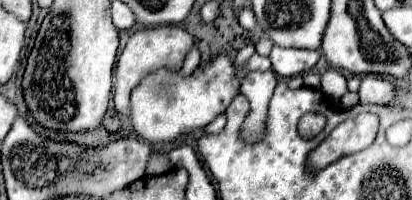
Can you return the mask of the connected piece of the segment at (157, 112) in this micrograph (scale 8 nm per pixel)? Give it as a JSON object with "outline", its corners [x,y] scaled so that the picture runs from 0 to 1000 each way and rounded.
{"outline":[[[536,245],[527,285],[517,285],[502,325],[483,325],[464,375],[444,375],[439,355],[415,355],[391,335],[367,375],[352,375],[337,435],[318,455],[318,625],[337,695],[357,715],[410,715],[439,685],[444,665],[502,635],[527,575],[546,555],[546,535],[570,495],[585,435],[590,375],[600,355],[648,355],[658,345],[653,285],[614,275],[585,345],[570,325],[570,295]]]}

